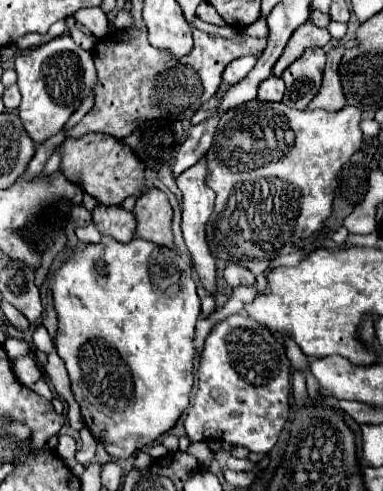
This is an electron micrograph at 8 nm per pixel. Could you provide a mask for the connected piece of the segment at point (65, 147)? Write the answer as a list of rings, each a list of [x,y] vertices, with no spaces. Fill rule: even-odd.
[[[91,133],[81,139],[69,137],[55,151],[63,157],[59,171],[69,181],[77,183],[83,191],[87,191],[91,197],[95,197],[101,205],[119,205],[125,197],[137,195],[145,183],[143,163],[135,159],[129,147],[125,147],[121,141],[111,139],[109,135]]]

